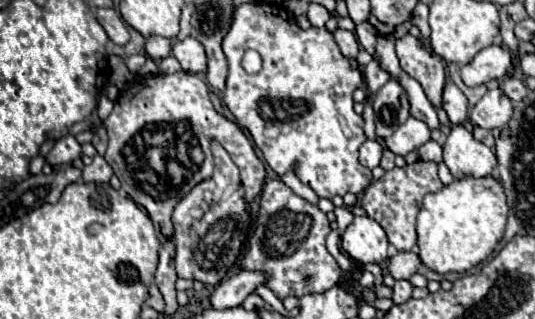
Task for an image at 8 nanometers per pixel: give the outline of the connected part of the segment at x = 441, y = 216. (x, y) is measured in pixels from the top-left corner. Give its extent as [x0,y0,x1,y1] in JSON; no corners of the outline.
[418,177,506,275]

